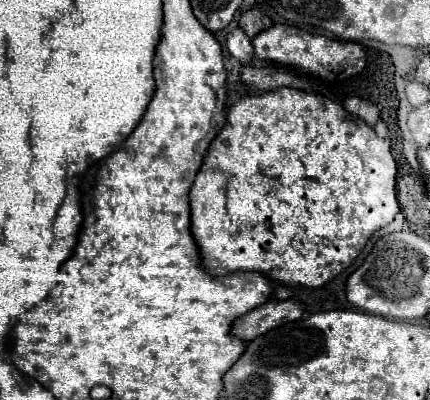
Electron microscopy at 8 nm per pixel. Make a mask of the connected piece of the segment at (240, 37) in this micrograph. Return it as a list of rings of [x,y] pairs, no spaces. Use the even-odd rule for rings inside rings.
[[[234,28],[234,30],[228,32],[226,48],[228,48],[228,52],[236,60],[240,60],[240,64],[250,64],[254,60],[254,56],[252,56],[252,42],[240,28]]]

